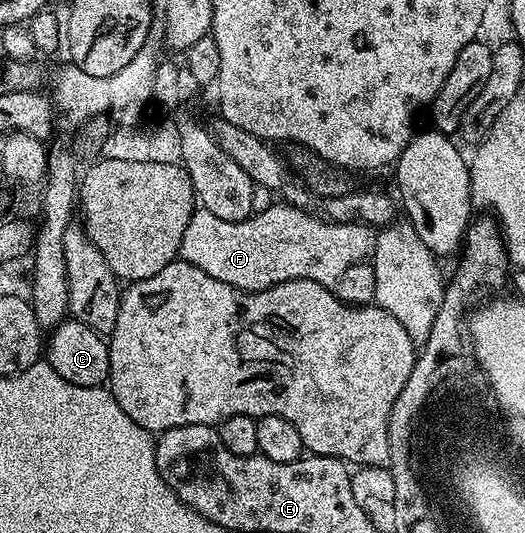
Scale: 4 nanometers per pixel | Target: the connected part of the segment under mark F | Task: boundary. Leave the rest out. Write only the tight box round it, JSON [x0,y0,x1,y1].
[180,202,378,292]

